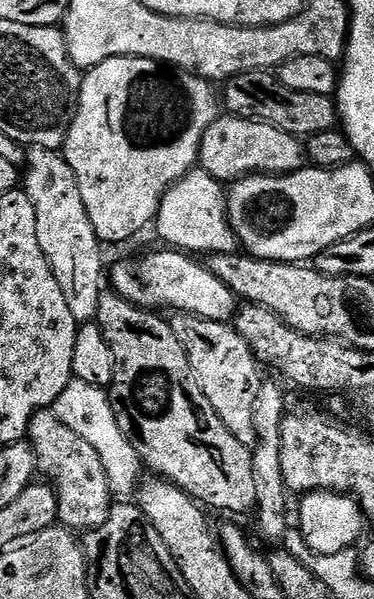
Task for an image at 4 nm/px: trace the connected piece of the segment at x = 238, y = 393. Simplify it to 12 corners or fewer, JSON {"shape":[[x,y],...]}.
{"shape":[[170,323],[214,414],[258,439],[261,365],[231,323]]}

